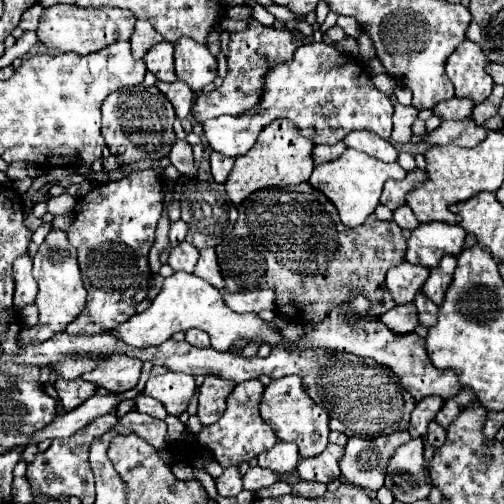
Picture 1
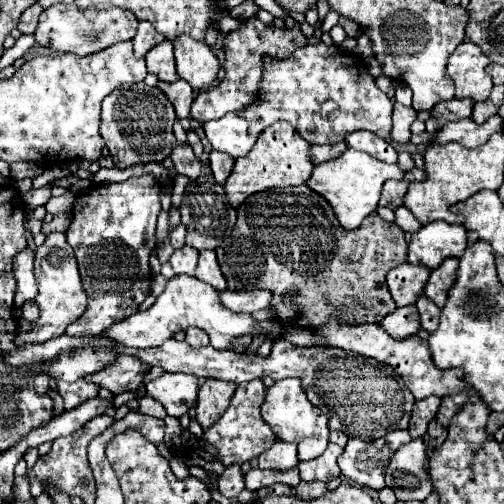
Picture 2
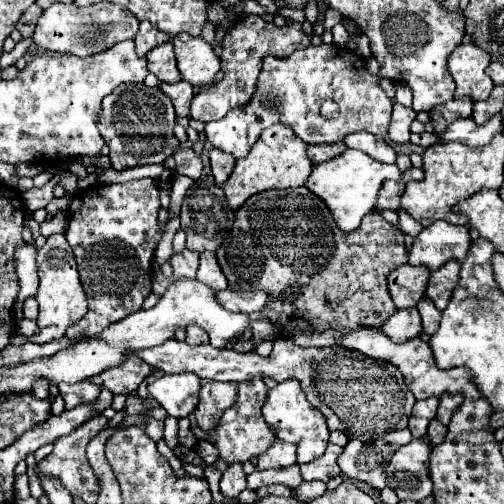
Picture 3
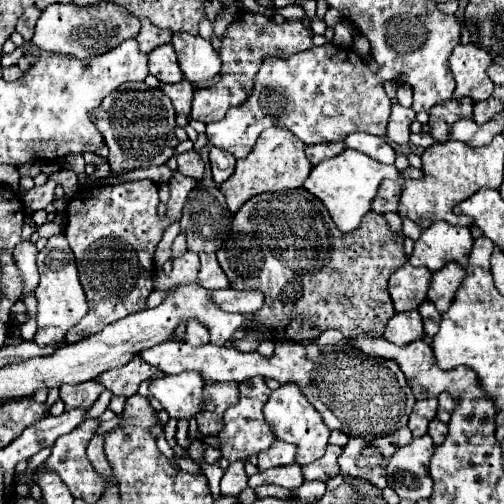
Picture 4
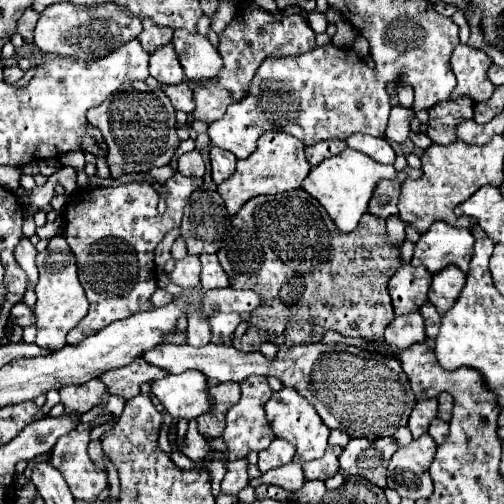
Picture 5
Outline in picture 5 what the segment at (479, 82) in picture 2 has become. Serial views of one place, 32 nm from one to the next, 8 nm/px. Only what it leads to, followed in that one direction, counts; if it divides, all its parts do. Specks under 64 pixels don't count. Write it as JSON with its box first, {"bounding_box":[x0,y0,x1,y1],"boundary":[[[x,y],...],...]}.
{"bounding_box":[450,44,494,102],"boundary":[[[458,44],[450,58],[452,72],[456,74],[458,80],[452,98],[470,96],[474,102],[488,100],[494,92],[494,84],[488,80],[486,74],[490,64],[492,58],[484,50],[472,48],[468,44]]]}

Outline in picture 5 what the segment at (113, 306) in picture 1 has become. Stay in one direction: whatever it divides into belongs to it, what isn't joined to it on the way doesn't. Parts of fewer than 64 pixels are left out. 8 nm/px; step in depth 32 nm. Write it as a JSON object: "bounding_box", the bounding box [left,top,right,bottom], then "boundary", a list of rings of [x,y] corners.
{"bounding_box":[64,182,174,344],"boundary":[[[128,182],[120,186],[108,188],[92,188],[86,190],[80,198],[72,198],[64,210],[64,238],[68,240],[80,274],[80,284],[86,290],[86,298],[90,302],[88,314],[68,332],[68,344],[80,344],[90,334],[96,334],[104,326],[128,318],[140,310],[152,310],[150,296],[156,290],[156,268],[154,268],[154,250],[156,244],[164,238],[164,234],[174,226],[174,220],[164,220],[158,210],[158,192],[150,182]]]}

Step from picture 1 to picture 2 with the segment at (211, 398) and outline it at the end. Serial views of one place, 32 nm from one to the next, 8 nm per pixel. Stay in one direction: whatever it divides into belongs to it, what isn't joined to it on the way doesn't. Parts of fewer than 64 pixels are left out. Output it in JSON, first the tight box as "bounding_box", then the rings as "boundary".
{"bounding_box":[196,378,236,428],"boundary":[[[208,378],[206,384],[200,388],[198,394],[198,406],[196,406],[196,418],[202,428],[210,428],[220,420],[220,416],[228,408],[228,400],[232,398],[232,392],[236,390],[236,384]]]}

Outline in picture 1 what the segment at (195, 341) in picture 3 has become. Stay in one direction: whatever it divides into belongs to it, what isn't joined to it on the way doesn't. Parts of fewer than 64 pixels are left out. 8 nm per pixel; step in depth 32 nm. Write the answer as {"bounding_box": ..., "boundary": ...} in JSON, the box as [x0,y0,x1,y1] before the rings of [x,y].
{"bounding_box":[186,328,210,348],"boundary":[[[194,328],[186,332],[186,342],[192,344],[192,346],[198,346],[198,348],[208,348],[210,346],[208,334],[202,332],[202,330],[194,330]]]}

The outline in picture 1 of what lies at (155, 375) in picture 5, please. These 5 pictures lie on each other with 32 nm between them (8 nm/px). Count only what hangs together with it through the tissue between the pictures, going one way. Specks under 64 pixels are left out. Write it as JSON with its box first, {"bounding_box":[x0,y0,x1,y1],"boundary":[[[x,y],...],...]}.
{"bounding_box":[82,354,142,392],"boundary":[[[112,354],[96,360],[96,368],[92,372],[86,372],[82,378],[110,392],[126,392],[138,384],[140,368],[142,362],[136,358]]]}

